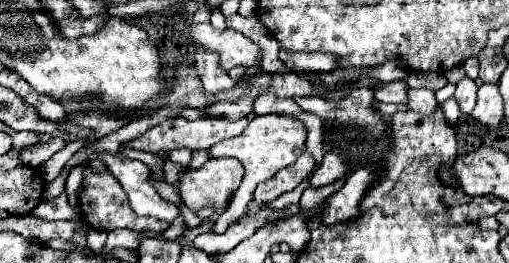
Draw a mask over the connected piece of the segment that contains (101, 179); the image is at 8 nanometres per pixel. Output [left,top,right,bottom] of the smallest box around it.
[78,170,168,233]

